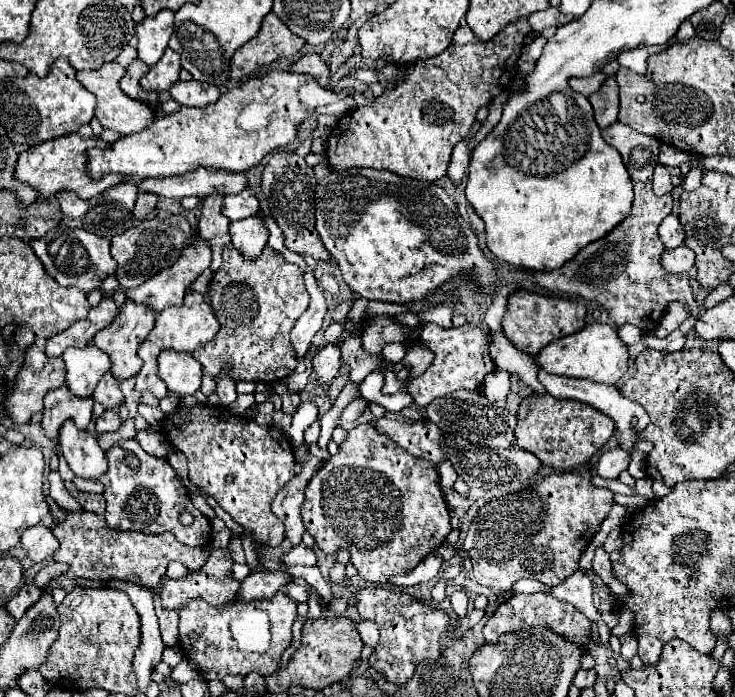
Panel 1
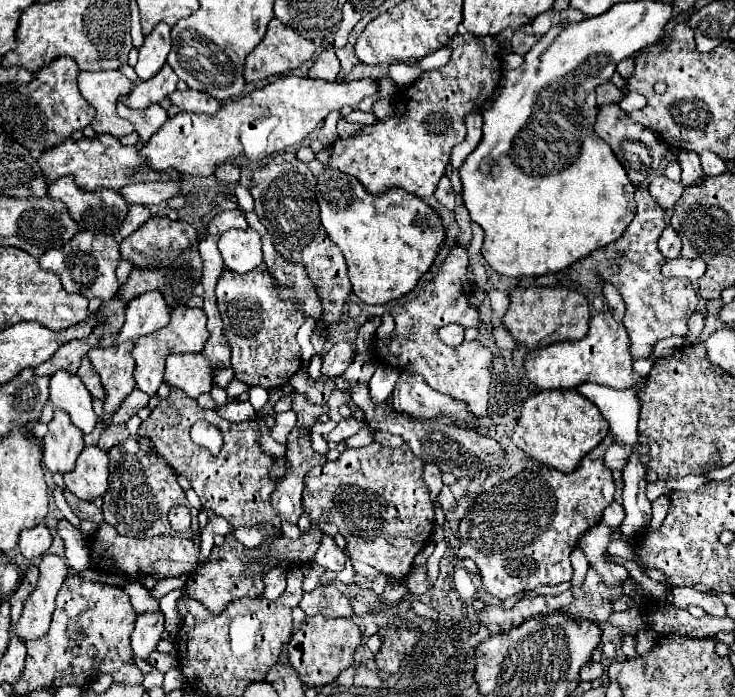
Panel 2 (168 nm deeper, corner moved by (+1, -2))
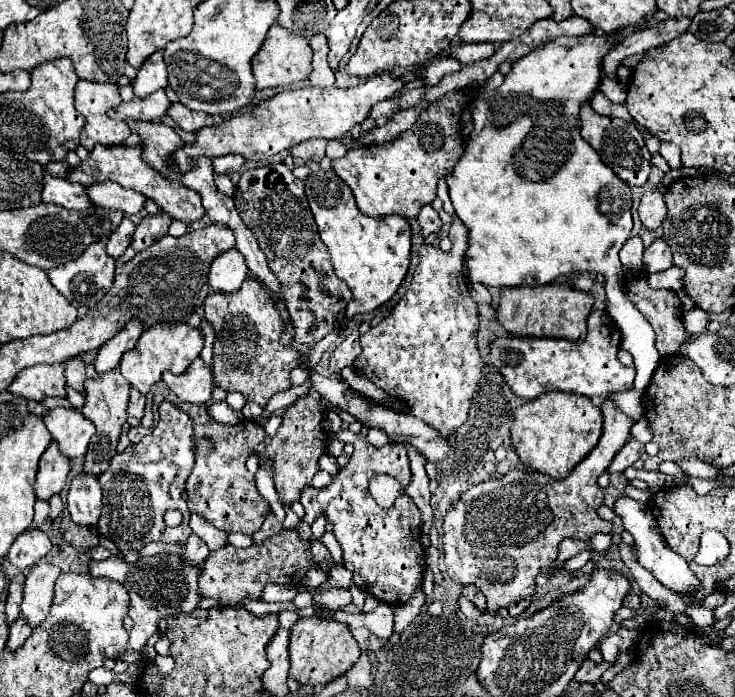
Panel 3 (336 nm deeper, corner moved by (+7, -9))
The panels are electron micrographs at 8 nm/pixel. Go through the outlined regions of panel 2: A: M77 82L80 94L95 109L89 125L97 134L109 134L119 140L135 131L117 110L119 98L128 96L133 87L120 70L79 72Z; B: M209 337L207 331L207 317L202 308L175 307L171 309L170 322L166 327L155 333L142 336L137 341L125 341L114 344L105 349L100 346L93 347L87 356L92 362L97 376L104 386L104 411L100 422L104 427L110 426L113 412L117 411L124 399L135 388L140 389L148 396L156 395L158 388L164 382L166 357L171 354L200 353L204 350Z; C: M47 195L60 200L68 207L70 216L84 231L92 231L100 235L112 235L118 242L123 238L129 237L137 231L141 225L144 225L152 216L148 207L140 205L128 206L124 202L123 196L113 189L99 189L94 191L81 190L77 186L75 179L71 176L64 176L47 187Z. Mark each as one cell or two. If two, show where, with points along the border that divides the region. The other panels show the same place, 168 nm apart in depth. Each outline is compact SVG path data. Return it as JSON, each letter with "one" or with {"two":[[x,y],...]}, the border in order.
{"A":"one","B":{"two":[[134,342],[130,354],[134,362],[132,374],[137,387]]},"C":{"two":[[128,206],[118,229],[118,233],[122,238]]}}

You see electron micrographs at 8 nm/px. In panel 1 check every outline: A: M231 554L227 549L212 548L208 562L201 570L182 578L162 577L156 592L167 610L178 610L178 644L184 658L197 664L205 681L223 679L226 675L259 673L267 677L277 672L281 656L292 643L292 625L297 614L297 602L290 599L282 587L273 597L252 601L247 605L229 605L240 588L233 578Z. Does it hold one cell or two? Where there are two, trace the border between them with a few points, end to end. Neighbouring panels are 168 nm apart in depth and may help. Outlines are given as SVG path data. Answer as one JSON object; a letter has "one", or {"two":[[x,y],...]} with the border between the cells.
{"A":{"two":[[225,606],[213,606],[204,599],[195,599],[187,601],[178,610]]}}

